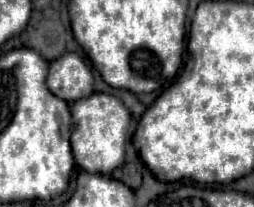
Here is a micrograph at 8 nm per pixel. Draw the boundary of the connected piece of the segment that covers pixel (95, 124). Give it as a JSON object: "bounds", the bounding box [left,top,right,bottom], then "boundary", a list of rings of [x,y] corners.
{"bounds":[72,92,130,174],"boundary":[[[94,92],[72,104],[72,154],[76,164],[92,174],[110,174],[124,162],[130,112],[118,96]]]}

